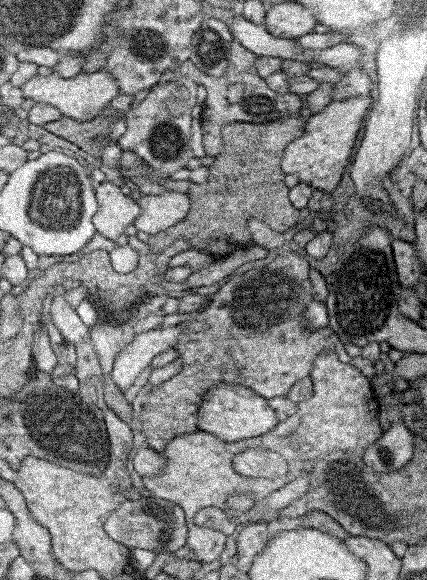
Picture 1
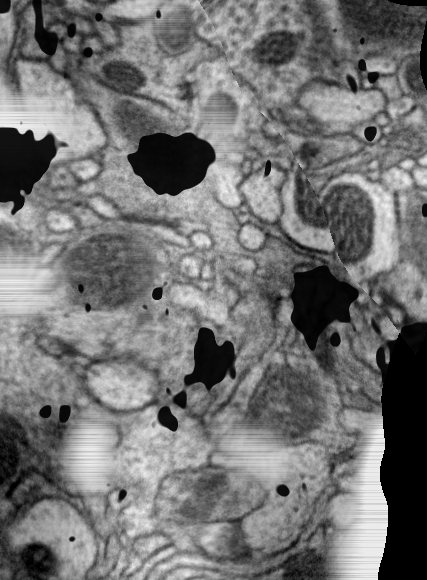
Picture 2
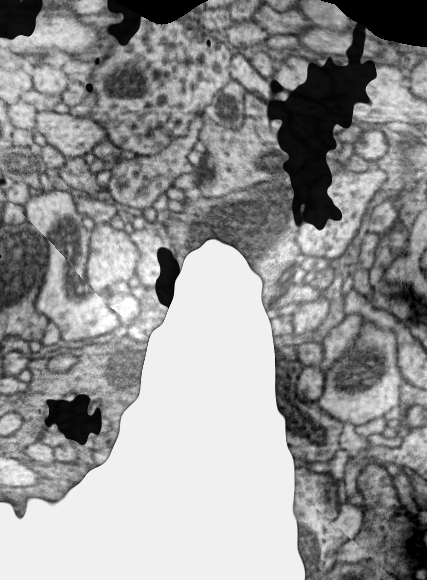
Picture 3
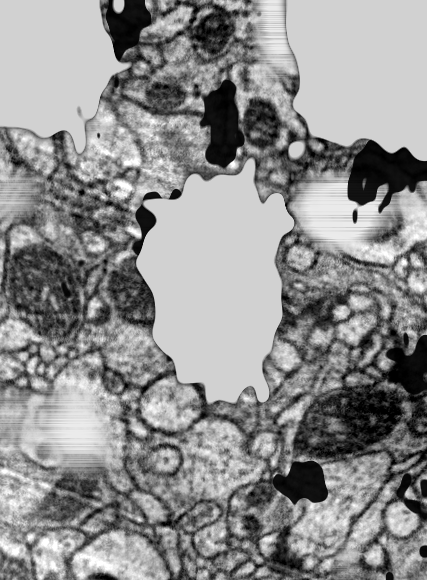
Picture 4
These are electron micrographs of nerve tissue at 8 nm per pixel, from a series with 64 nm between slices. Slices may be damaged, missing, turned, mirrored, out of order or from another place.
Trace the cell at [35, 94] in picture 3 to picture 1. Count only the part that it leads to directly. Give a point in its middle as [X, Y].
[28, 70]

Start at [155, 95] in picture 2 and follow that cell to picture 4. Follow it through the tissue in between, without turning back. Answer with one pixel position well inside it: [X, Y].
[180, 85]

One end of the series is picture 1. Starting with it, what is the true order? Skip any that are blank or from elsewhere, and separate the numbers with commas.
1, 4, 2, 3

